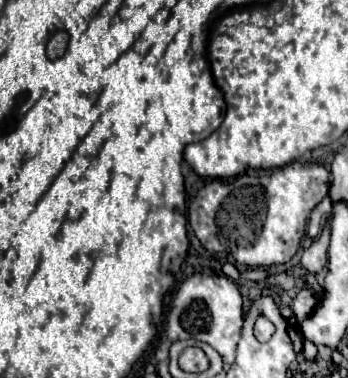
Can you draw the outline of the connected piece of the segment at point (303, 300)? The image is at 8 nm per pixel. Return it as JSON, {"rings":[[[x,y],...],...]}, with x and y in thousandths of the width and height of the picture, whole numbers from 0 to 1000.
{"rings":[[[871,762],[842,794],[842,825],[848,825],[853,852],[871,852],[905,820],[905,810],[911,810],[905,772],[894,762]]]}

